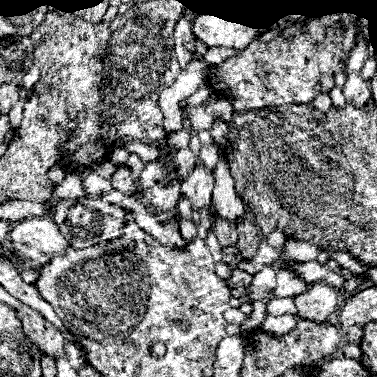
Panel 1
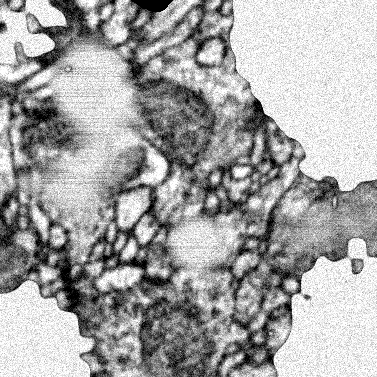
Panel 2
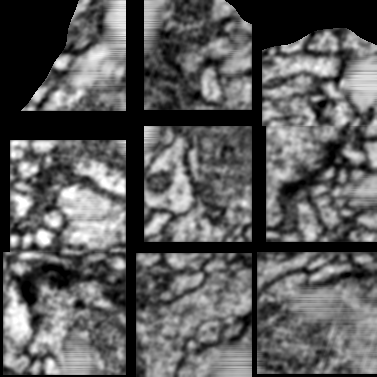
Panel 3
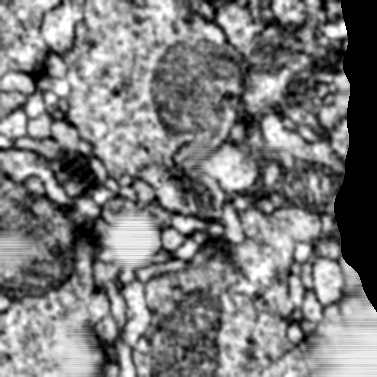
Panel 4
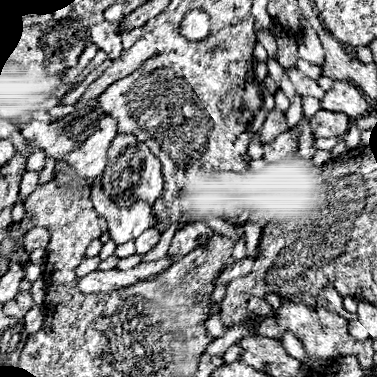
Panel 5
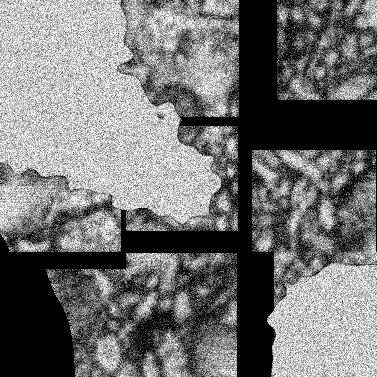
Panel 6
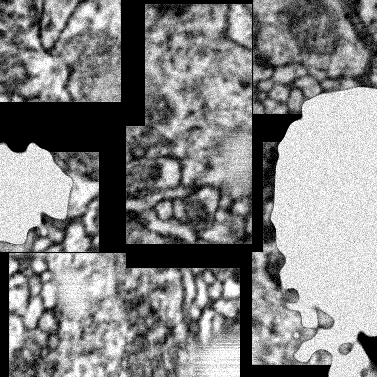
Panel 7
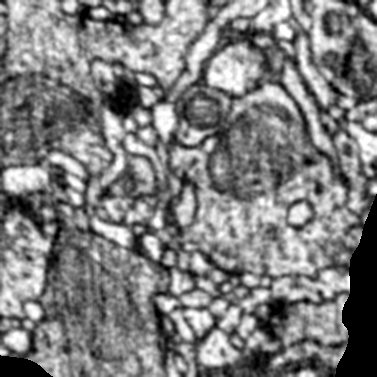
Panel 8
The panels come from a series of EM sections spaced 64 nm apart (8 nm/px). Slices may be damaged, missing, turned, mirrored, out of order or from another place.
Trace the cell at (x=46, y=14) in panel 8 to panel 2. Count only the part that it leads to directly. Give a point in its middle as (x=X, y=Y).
(x=182, y=337)

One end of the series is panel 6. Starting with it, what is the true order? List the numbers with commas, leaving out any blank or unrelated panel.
6, 3, 2, 5, 8, 1, 4, 7

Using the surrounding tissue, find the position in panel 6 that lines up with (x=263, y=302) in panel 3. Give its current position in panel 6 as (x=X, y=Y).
(x=304, y=246)

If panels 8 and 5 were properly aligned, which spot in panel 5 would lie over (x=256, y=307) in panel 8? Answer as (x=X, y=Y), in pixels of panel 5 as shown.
(x=285, y=58)

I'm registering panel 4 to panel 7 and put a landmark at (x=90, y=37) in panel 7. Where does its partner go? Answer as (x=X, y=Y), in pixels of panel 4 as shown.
(x=201, y=48)

